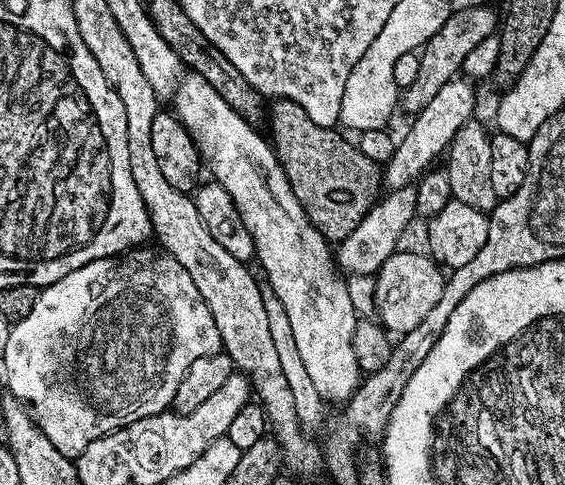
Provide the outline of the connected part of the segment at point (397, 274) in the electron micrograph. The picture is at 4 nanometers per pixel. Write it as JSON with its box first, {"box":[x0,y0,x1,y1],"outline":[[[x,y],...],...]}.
{"box":[374,249,446,336],"outline":[[[397,249],[380,265],[374,275],[375,317],[379,319],[386,331],[399,336],[410,332],[410,328],[418,328],[422,319],[438,304],[442,297],[442,288],[446,281],[446,274],[438,265],[435,258],[427,253],[415,254],[412,250]]]}

